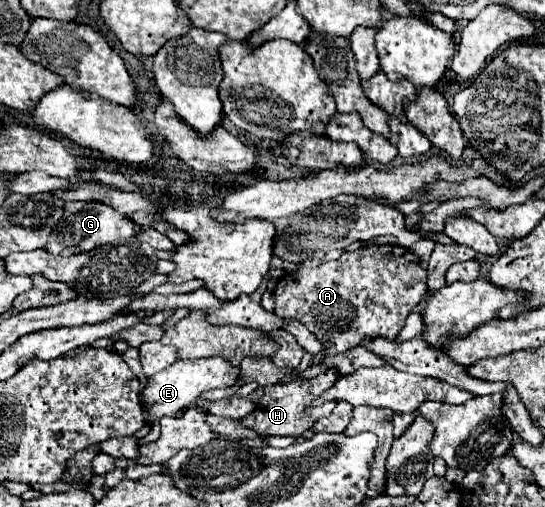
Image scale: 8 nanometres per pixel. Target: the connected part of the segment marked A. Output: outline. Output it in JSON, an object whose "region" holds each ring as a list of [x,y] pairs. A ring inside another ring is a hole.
{"region":[[[364,246],[354,252],[344,252],[338,260],[324,262],[316,268],[298,268],[292,274],[286,274],[278,280],[274,290],[276,314],[286,318],[296,318],[302,322],[320,342],[322,352],[314,354],[312,364],[320,364],[326,356],[346,352],[360,346],[366,338],[390,338],[402,330],[406,316],[416,308],[422,296],[428,292],[426,270],[420,266],[418,256],[412,250],[402,246]]]}

